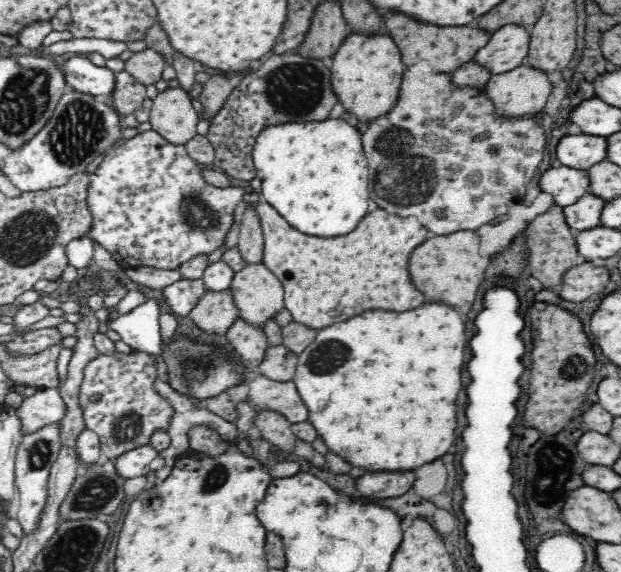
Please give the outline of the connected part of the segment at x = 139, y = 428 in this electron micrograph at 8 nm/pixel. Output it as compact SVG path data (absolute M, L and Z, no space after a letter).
M116 351L112 354L98 352L94 357L84 368L78 399L80 399L85 426L100 437L103 459L115 460L128 450L148 445L152 434L158 429L167 432L175 410L171 402L156 390L155 380L158 378L156 373L158 369L154 354L138 351L128 353Z

